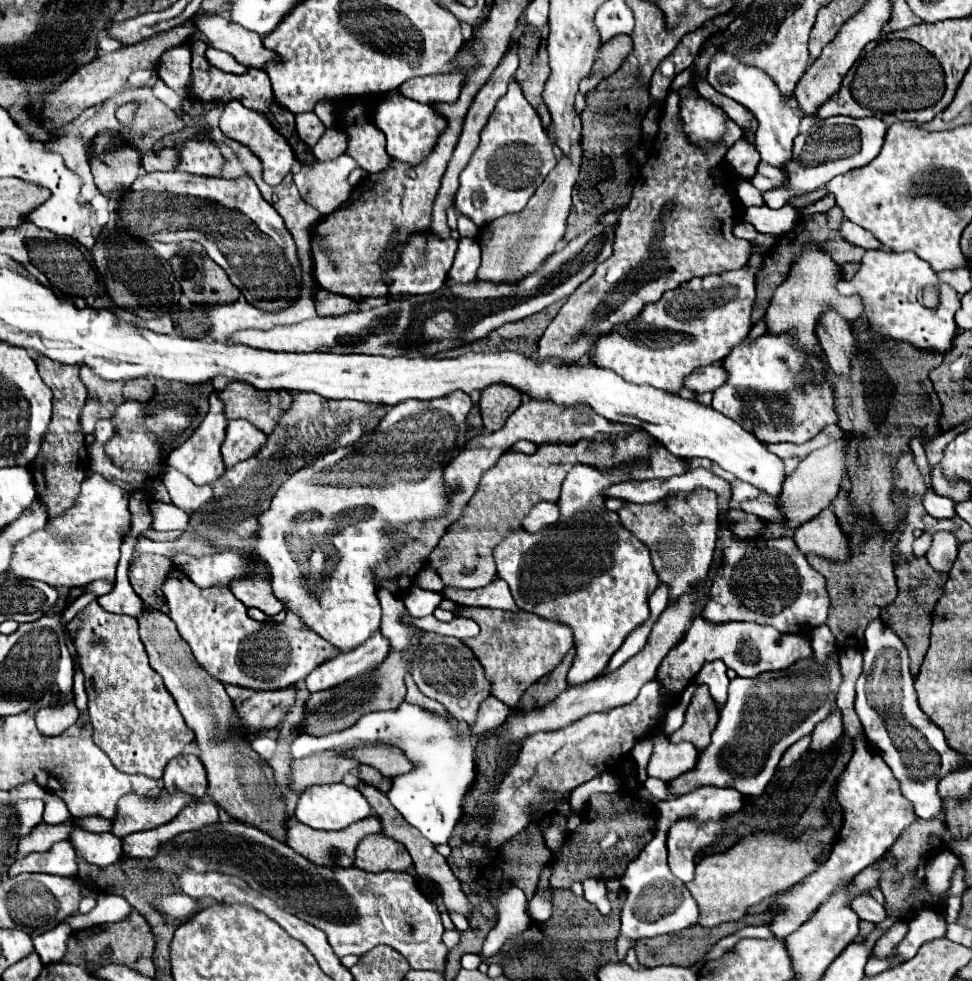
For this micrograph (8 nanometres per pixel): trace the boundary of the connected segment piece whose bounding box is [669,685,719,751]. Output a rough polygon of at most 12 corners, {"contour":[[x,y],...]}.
{"contour":[[705,685],[687,707],[685,723],[669,737],[699,751],[711,743],[719,713]]}

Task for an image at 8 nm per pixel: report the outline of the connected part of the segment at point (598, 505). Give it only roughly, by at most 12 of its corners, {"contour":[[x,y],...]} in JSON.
{"contour":[[575,465],[561,519],[495,547],[517,607],[571,627],[569,685],[603,673],[661,583]]}

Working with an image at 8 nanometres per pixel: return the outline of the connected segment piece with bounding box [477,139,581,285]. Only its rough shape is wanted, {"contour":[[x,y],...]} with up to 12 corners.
{"contour":[[581,139],[527,207],[481,229],[477,281],[539,273],[557,251]]}

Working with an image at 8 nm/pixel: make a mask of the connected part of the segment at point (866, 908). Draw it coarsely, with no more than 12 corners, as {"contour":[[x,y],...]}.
{"contour":[[871,895],[855,897],[851,909],[859,919],[879,923],[887,917]]}

